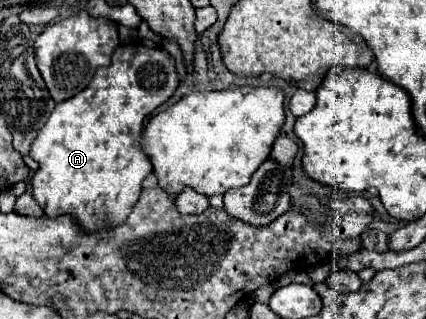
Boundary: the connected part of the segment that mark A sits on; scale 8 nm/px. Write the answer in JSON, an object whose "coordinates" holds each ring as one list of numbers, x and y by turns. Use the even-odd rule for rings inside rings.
{"coordinates":[[124,44,112,52,110,66,100,66,92,76,92,82,82,92,56,104,30,148,30,156,40,164,32,176,32,196,40,202,46,216,54,218,76,212,76,220,84,230,98,230,126,220,140,196,142,180,152,172,150,158,140,146,144,118,174,94,178,82,176,62,164,48]]}

